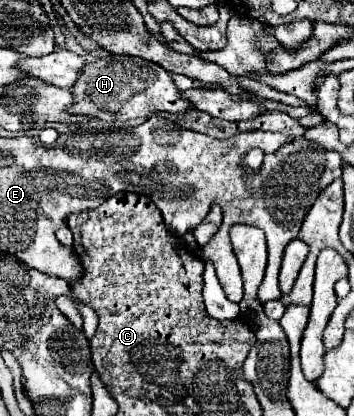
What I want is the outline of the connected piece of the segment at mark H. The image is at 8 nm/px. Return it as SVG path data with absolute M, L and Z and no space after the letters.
M102 57L82 67L80 77L76 79L74 87L70 87L74 103L66 109L74 115L88 115L102 121L128 121L146 117L146 113L154 111L168 111L168 113L182 113L190 107L186 99L182 99L180 91L172 83L168 71L160 65L154 65L144 59L136 57Z

